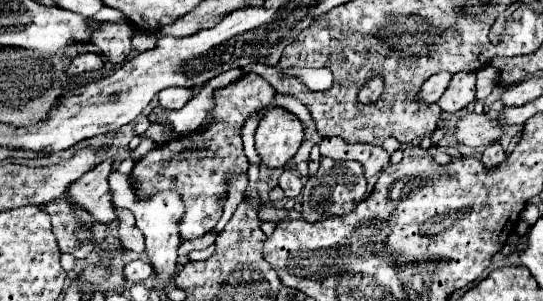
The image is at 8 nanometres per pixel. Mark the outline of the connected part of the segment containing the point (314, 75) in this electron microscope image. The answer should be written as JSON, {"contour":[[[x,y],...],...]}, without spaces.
{"contour":[[[326,67],[324,69],[312,69],[306,73],[300,73],[298,69],[290,69],[288,73],[302,79],[308,85],[308,89],[328,89],[332,83],[332,71]]]}

